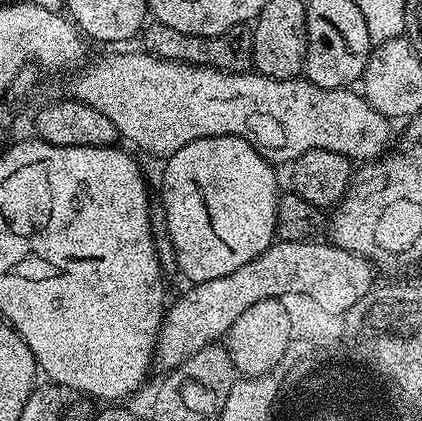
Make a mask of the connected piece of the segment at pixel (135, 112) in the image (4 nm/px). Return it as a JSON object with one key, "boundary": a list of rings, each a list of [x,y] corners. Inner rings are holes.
{"boundary":[[[145,53],[106,55],[95,63],[89,63],[79,66],[73,72],[75,75],[70,83],[69,98],[90,105],[92,109],[100,109],[100,113],[104,113],[104,117],[116,125],[123,140],[135,143],[140,150],[150,155],[169,157],[192,141],[231,135],[251,143],[275,165],[293,164],[302,154],[314,149],[332,150],[351,161],[373,161],[385,155],[392,143],[391,120],[376,113],[365,95],[354,89],[317,87],[305,77],[273,79],[257,73],[217,71],[215,67],[173,63]]]}

